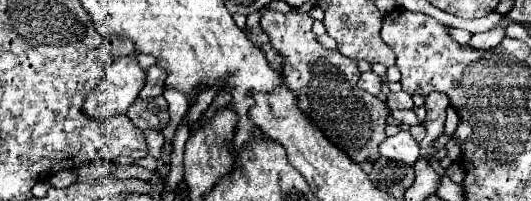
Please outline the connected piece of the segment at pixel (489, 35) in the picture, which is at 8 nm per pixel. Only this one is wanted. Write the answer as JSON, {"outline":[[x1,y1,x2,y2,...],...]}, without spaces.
{"outline":[[503,22,501,26,493,28,489,32,473,34,473,38,469,40,469,46,471,48,495,48,505,38,505,26,507,26,507,22]]}

